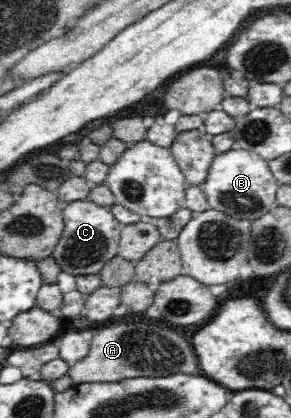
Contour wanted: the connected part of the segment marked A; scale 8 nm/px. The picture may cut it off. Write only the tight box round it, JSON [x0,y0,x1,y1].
[67,321,207,385]

